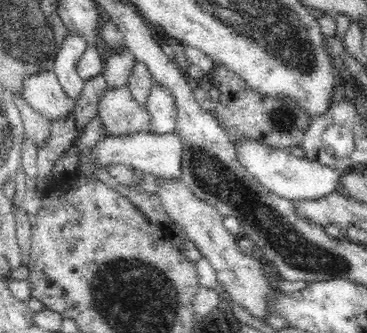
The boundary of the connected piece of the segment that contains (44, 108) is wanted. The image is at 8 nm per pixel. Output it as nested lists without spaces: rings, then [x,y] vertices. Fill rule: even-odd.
[[[53,70],[27,76],[23,98],[38,114],[46,115],[50,122],[66,118],[75,110],[75,102],[64,93]]]

